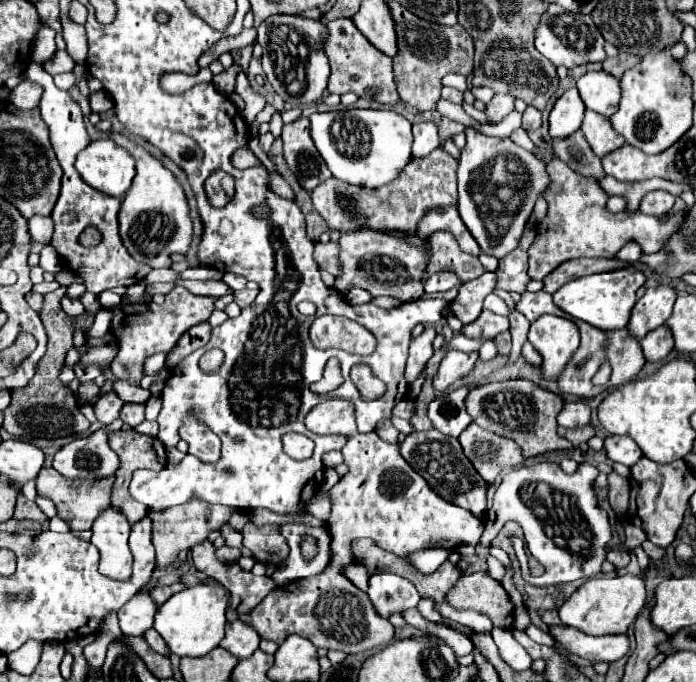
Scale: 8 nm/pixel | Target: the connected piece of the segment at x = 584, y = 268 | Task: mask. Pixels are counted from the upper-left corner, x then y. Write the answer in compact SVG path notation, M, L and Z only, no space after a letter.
M577 258L577 260L569 260L561 266L557 266L543 282L545 282L545 292L553 294L557 292L563 284L587 276L587 274L597 274L597 272L609 272L609 270L617 270L617 268L625 268L629 266L623 260L617 258Z

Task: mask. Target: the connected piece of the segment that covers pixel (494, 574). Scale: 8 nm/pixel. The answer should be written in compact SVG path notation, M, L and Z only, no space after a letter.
M489 556L489 576L491 578L497 578L499 582L505 578L505 566L499 562L499 560L495 560L493 556Z

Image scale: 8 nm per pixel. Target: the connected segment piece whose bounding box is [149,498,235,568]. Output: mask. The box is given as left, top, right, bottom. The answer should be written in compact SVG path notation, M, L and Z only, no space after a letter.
M191 498L187 504L173 506L173 508L167 508L163 512L151 512L149 516L153 520L153 546L157 552L159 568L173 566L181 550L191 550L193 546L201 544L211 532L219 530L231 518L233 512L235 510L229 506L209 504L201 498Z

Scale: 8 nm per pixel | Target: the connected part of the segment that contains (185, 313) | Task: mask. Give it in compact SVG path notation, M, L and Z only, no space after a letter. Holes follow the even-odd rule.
M175 286L167 296L163 304L133 304L133 306L117 306L113 308L113 320L111 320L111 332L117 338L119 344L119 352L115 356L115 360L111 362L111 370L119 380L127 380L133 384L139 384L143 378L143 366L145 360L157 352L171 352L173 346L179 342L179 338L195 324L201 324L205 320L209 320L211 312L213 312L213 302L215 298L207 298L207 296L195 296L189 290L185 290L183 286ZM123 310L133 310L133 314L127 314L119 326L119 322L115 320L117 314L121 314Z

